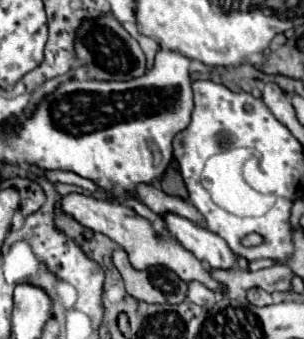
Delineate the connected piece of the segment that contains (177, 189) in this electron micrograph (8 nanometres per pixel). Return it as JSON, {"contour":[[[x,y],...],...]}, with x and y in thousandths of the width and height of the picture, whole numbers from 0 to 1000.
{"contour":[[[576,469],[556,481],[543,510],[523,522],[523,540],[530,540],[530,558],[549,563],[556,575],[576,575],[595,587],[615,581],[615,558],[609,558],[609,540],[602,540],[602,522],[589,510],[589,487]]]}

